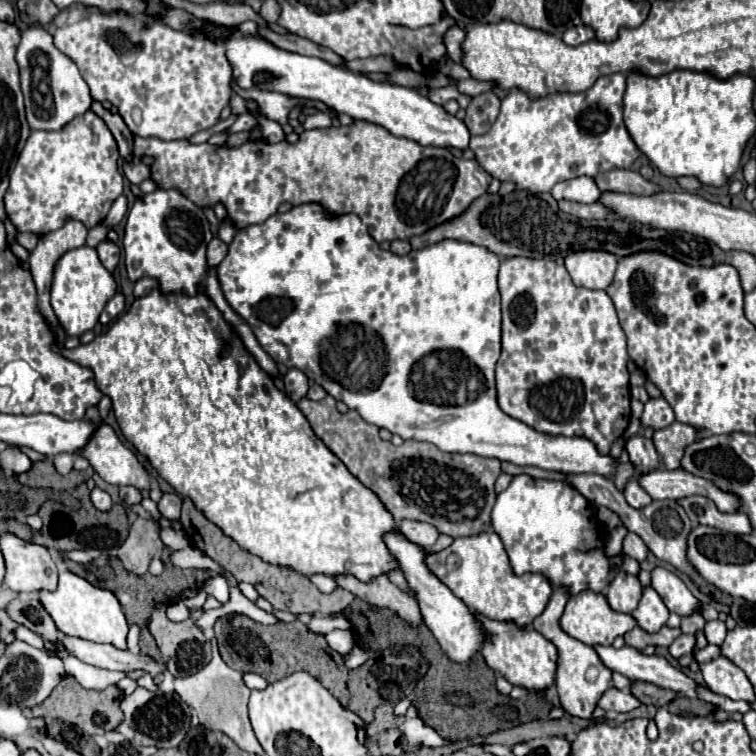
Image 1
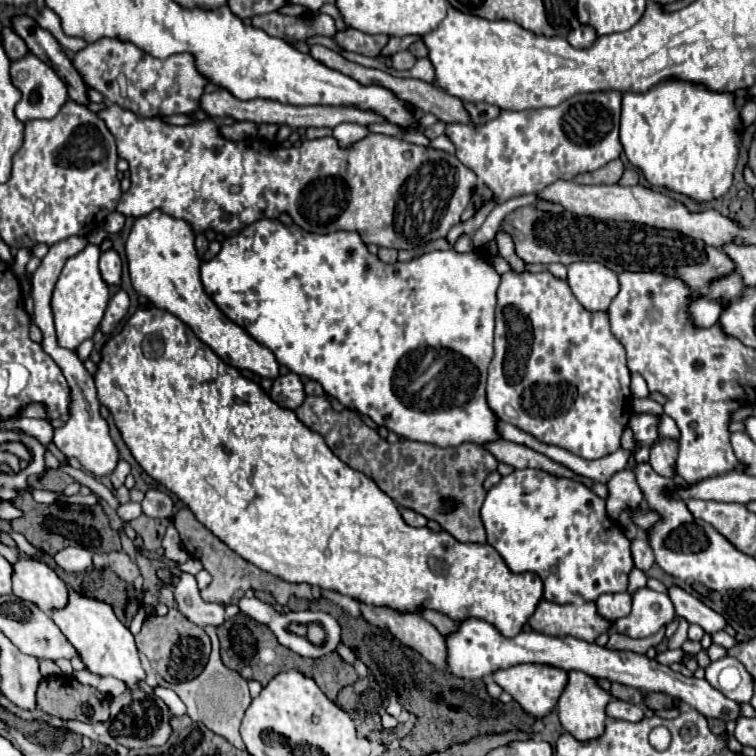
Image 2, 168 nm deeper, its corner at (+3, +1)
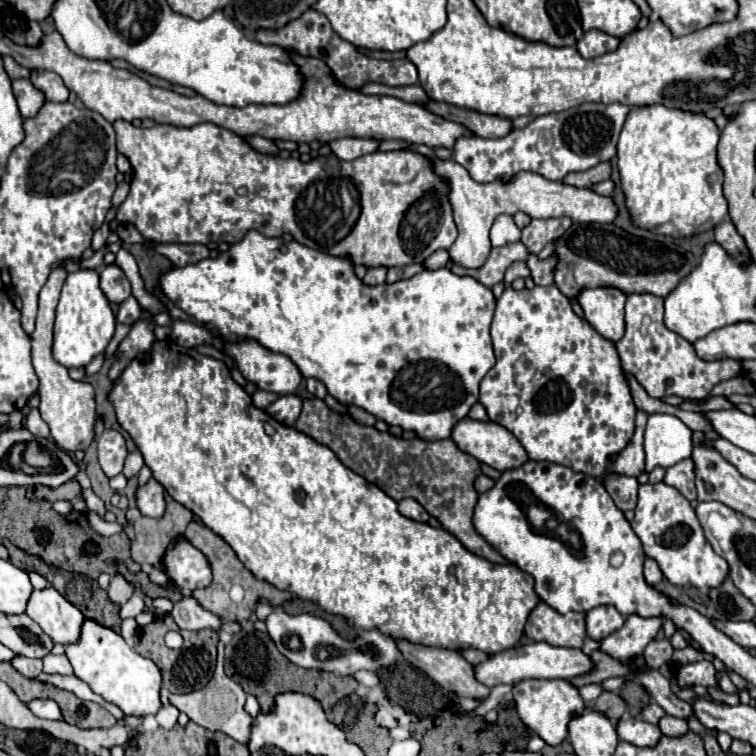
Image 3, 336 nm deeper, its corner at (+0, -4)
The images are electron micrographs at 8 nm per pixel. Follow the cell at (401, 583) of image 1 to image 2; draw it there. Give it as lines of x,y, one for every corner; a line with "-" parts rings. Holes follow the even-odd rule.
420,608
418,610
428,622
432,622
438,630
440,630
440,634
450,634
450,632
454,632
456,630
456,626
454,626
454,622
448,618
448,616
444,616
444,614
440,614
438,610
428,610
428,608

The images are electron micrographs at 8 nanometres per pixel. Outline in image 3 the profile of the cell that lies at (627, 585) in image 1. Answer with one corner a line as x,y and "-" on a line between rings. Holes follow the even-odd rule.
595,607
585,613
587,619
587,637
593,641
601,641
619,627
623,627
625,617
615,611
615,607

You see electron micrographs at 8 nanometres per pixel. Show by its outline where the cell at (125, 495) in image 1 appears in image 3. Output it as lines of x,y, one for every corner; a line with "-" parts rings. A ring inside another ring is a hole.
105,429
101,437
97,439
97,451
99,451
99,465
105,471
107,477
115,477
123,471
123,463
127,457
125,439
115,429

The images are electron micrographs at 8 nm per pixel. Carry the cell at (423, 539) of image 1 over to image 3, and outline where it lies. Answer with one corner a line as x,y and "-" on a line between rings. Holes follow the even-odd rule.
401,499
397,505
399,505
401,515
405,515
405,517
409,517
413,521
421,521
421,523
429,521
427,511
419,503
415,503
415,499

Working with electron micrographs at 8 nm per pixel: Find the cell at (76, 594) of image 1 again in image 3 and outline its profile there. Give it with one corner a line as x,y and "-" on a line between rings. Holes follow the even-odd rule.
87,619
83,623
79,643
67,645
65,655
73,665
75,677
87,683
89,689
101,695
107,703
117,705
125,715
147,717
157,715
157,711
161,709
161,671
151,659
145,659
137,651
133,651
119,633

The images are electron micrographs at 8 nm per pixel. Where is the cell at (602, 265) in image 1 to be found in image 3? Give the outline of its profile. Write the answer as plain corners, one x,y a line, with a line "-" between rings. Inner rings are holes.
585,289
579,295
579,305
585,313
589,325
603,335
605,339
617,343
623,337
625,321
623,321
623,307
625,295
619,289

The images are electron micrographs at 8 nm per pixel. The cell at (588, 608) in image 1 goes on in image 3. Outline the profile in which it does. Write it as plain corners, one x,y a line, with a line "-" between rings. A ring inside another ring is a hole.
539,603
527,619
525,635
533,641
545,641
555,647
581,647
585,639
583,613
557,613
545,603

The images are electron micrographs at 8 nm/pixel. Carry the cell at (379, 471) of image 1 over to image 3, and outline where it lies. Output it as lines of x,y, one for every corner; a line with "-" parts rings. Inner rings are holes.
321,399
303,401
303,411
295,423
295,429
329,447
343,465
383,489
391,499
401,501
405,497
411,497
419,501
425,511
437,517
443,529
453,533
471,553
485,557
491,563
509,563
475,531
473,521
469,521
469,515
473,515
479,497
473,489
473,481
481,473
481,469
479,461
463,453
451,439
423,441
393,437
391,433
379,433
375,427
361,425
349,415
331,411

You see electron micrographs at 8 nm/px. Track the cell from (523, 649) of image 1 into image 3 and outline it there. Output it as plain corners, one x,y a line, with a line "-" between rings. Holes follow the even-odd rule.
527,679
513,687
513,699
525,727
551,747
557,747
567,739
569,721
585,711
585,703
579,691
565,679

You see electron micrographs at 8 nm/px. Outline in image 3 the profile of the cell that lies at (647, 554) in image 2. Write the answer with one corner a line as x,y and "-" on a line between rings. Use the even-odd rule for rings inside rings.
653,559
645,561
645,579
649,585
657,585
663,579
663,573
659,569
659,565

